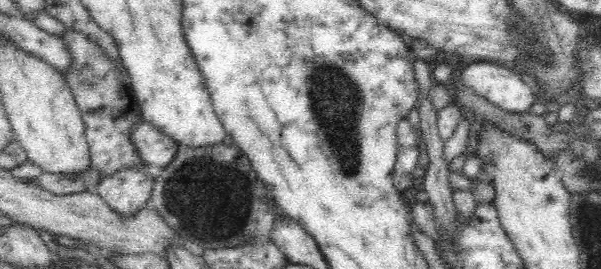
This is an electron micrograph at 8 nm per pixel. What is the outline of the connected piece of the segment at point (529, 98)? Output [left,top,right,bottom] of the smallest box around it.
[460,61,535,113]

